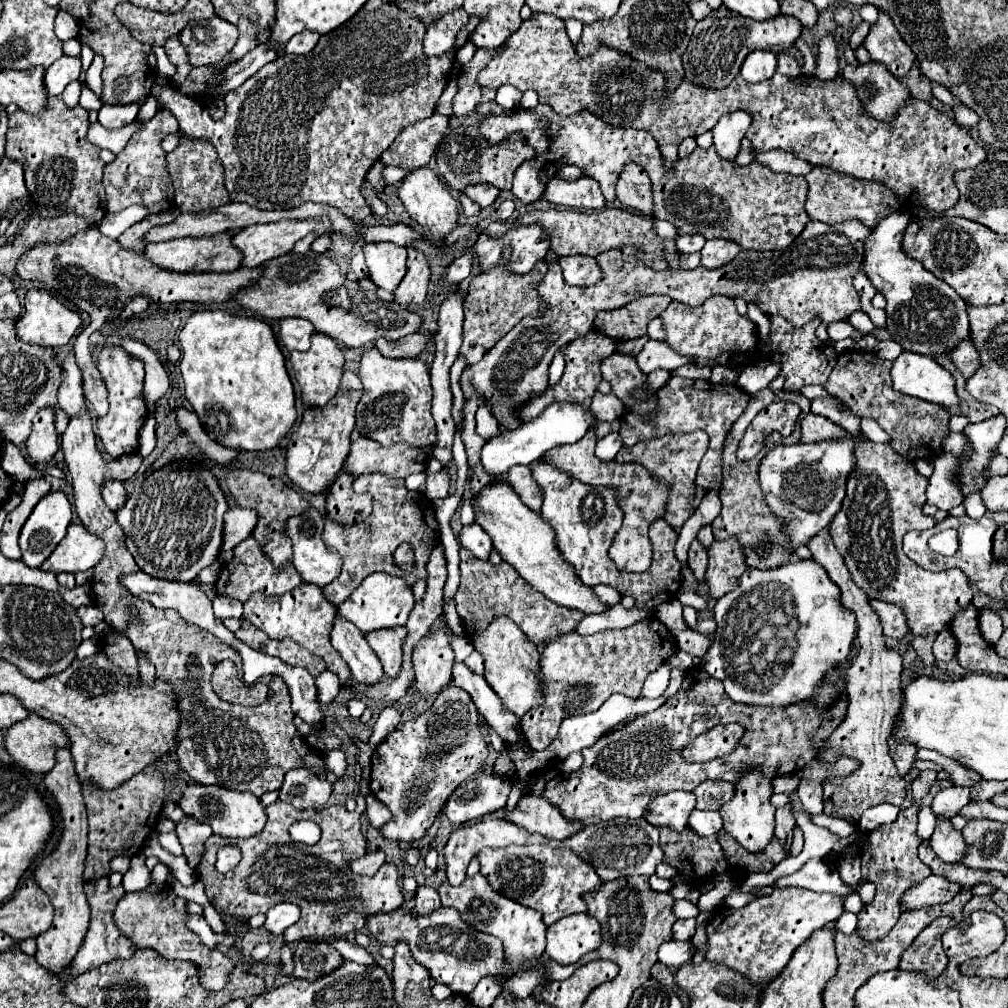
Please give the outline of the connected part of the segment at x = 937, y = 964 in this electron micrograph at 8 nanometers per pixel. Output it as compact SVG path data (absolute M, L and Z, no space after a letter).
M939 918L931 922L903 952L899 970L923 972L929 982L937 980L937 976L941 976L941 972L947 968L949 962L941 944L941 936L953 926L955 922L951 918Z

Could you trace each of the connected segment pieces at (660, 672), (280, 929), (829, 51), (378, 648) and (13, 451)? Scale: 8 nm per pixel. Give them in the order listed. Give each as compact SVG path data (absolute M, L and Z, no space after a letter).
M661 664L655 672L651 672L643 684L643 690L641 690L641 696L645 698L659 698L667 686L669 686L669 672L671 668L667 664Z
M281 902L281 904L275 904L273 908L267 910L265 914L265 928L271 932L271 934L283 934L285 928L289 928L291 924L295 924L299 920L299 908L295 904L289 904L289 902Z
M827 32L819 40L815 76L819 80L833 80L835 76L839 76L839 44L837 44L833 32Z
M387 628L387 630L375 630L365 634L365 640L379 656L383 670L387 676L395 678L401 670L401 644L407 636L405 628Z
M11 442L4 443L3 457L1 459L1 467L9 476L25 484L28 481L39 479L42 476L55 476L59 480L65 480L67 472L61 470L61 468L51 468L51 466L45 466L45 468L38 469L28 462L25 457L20 453L20 449Z

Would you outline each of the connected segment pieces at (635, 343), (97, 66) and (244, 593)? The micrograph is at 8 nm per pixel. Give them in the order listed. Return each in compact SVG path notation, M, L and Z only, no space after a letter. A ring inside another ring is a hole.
M649 336L631 340L631 342L619 342L619 344L617 344L617 352L619 352L619 354L637 354L637 352L641 352L641 348L643 348L643 344L645 344L647 340L649 340Z
M97 54L91 68L87 70L87 86L91 90L97 92L97 98L101 96L101 90L103 90L103 82L101 82L101 70L103 70L103 58Z
M253 536L243 540L233 552L235 552L233 560L221 564L219 580L215 584L217 594L221 594L221 596L229 596L229 598L237 598L237 600L245 602L257 590L261 590L261 592L265 592L269 596L275 596L275 594L291 592L293 588L297 588L303 582L299 572L295 572L293 564L285 564L283 568L275 568L271 564L271 560L261 552L261 546L257 544L257 540Z

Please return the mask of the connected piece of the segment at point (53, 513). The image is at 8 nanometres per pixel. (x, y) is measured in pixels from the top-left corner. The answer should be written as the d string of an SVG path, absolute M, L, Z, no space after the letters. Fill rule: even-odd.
M49 492L21 528L21 560L31 568L39 568L65 538L71 516L65 494Z

